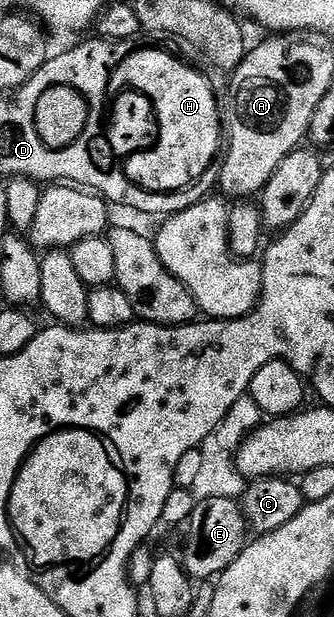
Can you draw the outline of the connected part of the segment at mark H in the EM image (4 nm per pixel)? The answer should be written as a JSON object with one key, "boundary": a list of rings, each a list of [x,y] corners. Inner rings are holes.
{"boundary":[[[160,49],[133,50],[111,77],[109,90],[133,88],[150,98],[158,120],[158,136],[152,147],[131,154],[123,164],[127,179],[143,191],[168,194],[181,191],[203,178],[222,147],[222,113],[209,81],[192,66]]]}

